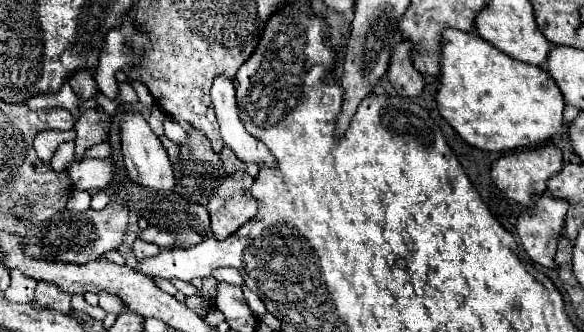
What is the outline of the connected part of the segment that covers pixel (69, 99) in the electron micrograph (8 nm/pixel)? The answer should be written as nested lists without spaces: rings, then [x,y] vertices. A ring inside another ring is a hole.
[[[67,83],[61,85],[61,89],[59,89],[57,93],[53,93],[53,95],[35,95],[35,97],[31,97],[31,99],[27,101],[27,105],[29,105],[31,109],[63,107],[63,109],[69,109],[75,119],[77,119],[77,115],[79,115],[79,109],[77,109],[79,97],[77,97],[77,93],[75,93]]]

